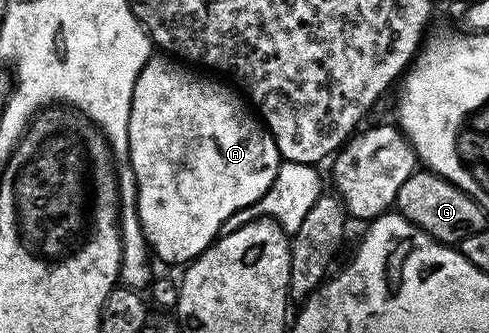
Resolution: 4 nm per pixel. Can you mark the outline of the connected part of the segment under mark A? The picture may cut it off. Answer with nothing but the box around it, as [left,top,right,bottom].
[126,54,282,266]

